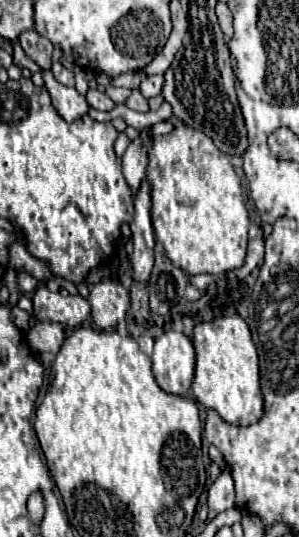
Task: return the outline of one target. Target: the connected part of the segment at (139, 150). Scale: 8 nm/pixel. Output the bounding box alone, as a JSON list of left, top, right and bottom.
[123,129,151,193]

